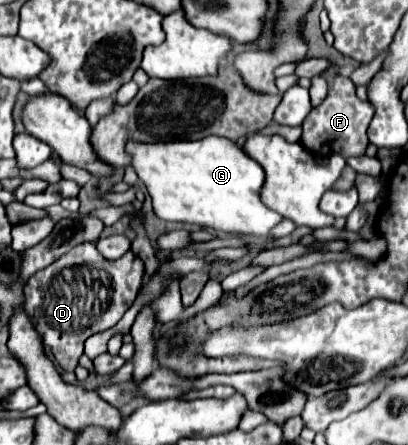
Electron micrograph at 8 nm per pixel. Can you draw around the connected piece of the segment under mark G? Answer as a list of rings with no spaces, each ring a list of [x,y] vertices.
[[[206,136],[202,140],[182,140],[182,142],[166,142],[166,144],[128,144],[132,154],[132,166],[140,182],[152,196],[154,212],[158,218],[168,222],[188,222],[200,228],[210,228],[216,232],[236,234],[236,236],[258,236],[266,238],[270,232],[282,222],[278,212],[266,208],[260,198],[260,190],[264,184],[262,166],[252,160],[242,148],[222,136]]]

